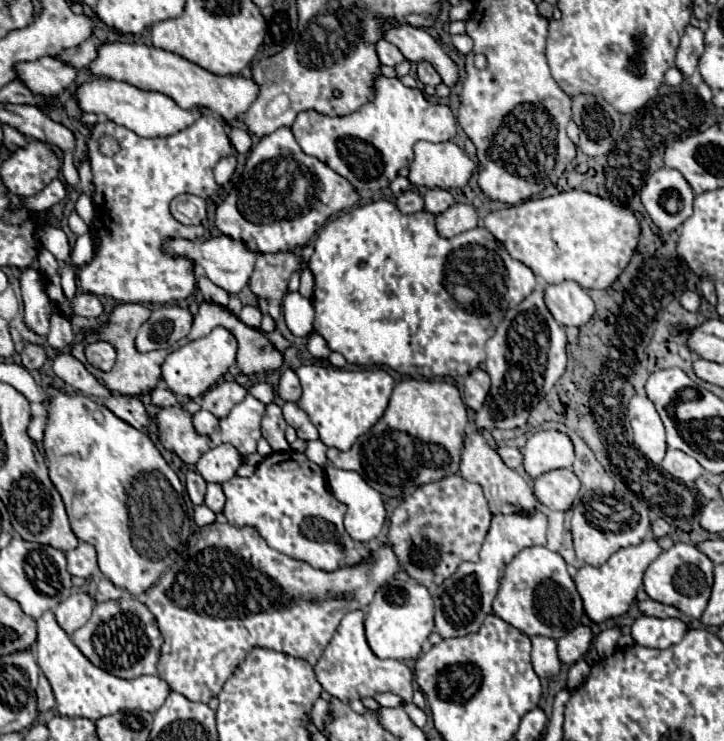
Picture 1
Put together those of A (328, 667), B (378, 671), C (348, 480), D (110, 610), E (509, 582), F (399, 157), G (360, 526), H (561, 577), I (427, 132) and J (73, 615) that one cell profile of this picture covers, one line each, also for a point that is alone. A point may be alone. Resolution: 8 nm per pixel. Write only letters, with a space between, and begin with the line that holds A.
A B
C G
D
E H
F I
J

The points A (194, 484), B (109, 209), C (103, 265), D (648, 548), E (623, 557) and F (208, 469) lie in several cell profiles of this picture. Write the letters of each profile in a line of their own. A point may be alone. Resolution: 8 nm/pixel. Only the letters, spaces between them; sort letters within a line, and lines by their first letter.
A
B C
D E
F

